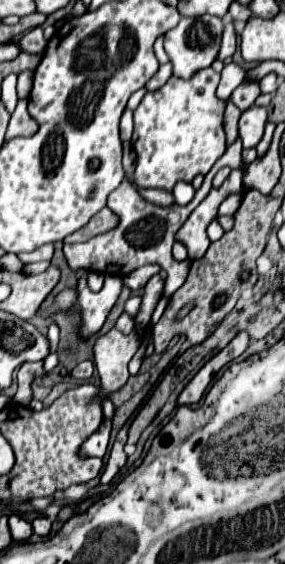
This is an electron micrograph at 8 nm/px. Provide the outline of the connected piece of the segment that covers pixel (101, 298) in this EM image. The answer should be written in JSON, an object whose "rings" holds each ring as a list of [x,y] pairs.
{"rings":[[[78,270],[77,289],[81,292],[79,296],[79,306],[81,306],[81,336],[89,338],[91,334],[99,332],[101,326],[105,324],[107,314],[115,306],[121,290],[123,290],[123,280],[119,276],[105,276],[105,286],[99,292],[91,292],[87,286],[88,272]]]}

